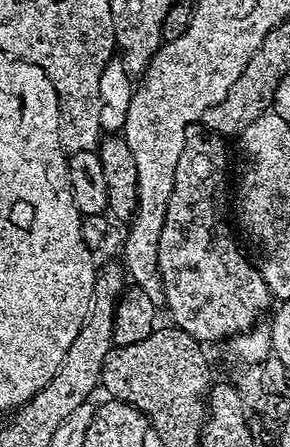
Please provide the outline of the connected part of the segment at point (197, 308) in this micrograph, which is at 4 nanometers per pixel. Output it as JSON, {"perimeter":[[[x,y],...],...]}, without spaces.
{"perimeter":[[[203,125],[188,129],[186,144],[174,171],[174,192],[170,192],[162,236],[158,236],[163,305],[169,308],[171,323],[199,342],[226,340],[248,333],[274,302],[259,265],[255,261],[248,262],[243,248],[232,235],[230,194],[228,198],[224,191],[228,182],[228,154],[224,151],[224,142],[220,134]]]}

